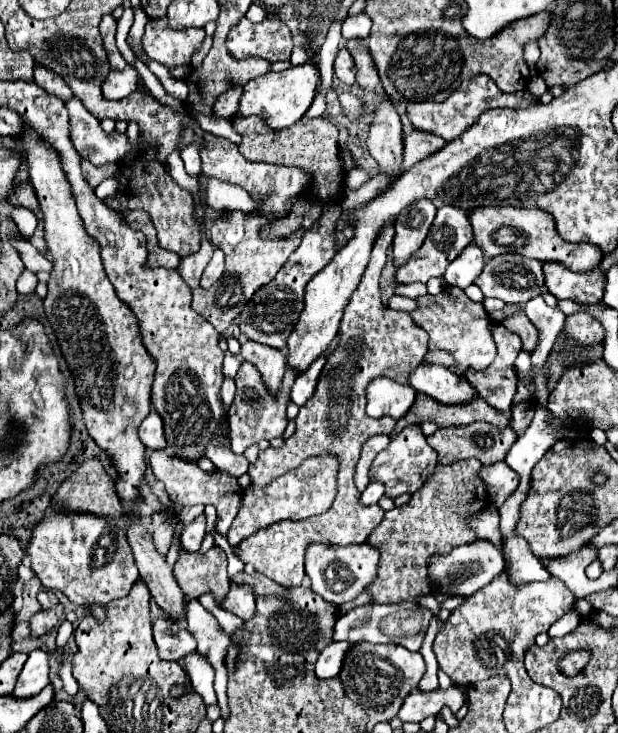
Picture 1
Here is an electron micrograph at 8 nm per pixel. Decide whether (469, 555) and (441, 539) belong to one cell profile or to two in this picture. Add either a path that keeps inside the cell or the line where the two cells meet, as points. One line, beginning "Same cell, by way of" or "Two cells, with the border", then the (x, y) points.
Two cells, with the border (433, 580), (429, 575), (429, 561), (433, 557), (445, 557), (452, 550), (457, 549), (458, 546), (470, 545), (476, 543), (479, 539)

